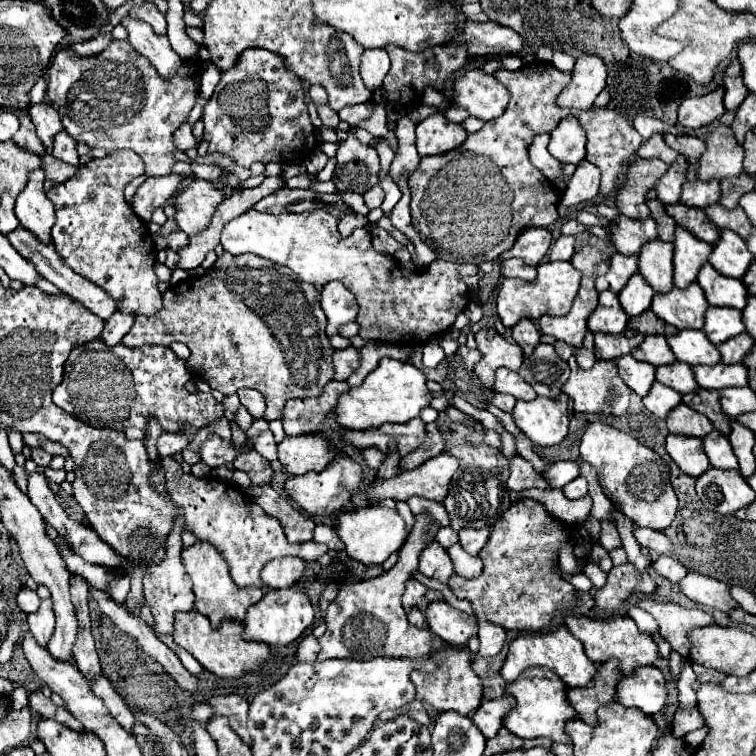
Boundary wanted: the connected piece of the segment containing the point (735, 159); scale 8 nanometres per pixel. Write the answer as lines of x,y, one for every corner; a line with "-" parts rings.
715,127
707,137
707,151
699,159
699,179
733,179
743,173
743,147
735,141
731,127

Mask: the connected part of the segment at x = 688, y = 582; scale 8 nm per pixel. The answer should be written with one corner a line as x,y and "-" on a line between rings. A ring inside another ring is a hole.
687,573
677,585
681,593
687,595
695,603
719,609
723,613
729,613
737,607
737,603
729,595
729,585
713,577
699,575
699,573

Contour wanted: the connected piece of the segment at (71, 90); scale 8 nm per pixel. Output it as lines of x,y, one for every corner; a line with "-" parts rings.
113,39
103,53
91,55
91,57
81,57
73,53
71,47
57,51
49,67
47,97
59,111
65,131
75,141
83,141
91,149
95,147
105,149
107,153
113,153
119,149
131,149
145,163
145,177
169,175
173,165
177,163
175,151
179,151
173,143
173,133
183,121
187,121
189,111
193,109
197,91
199,91
201,71
203,71
201,61
191,59
183,63
175,81
163,81
157,75
157,71
153,71
153,65
149,63
149,59
137,55
137,51
133,51
133,47
129,47
127,41

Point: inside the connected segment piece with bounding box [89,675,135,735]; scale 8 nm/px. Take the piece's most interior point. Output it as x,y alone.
100,685

